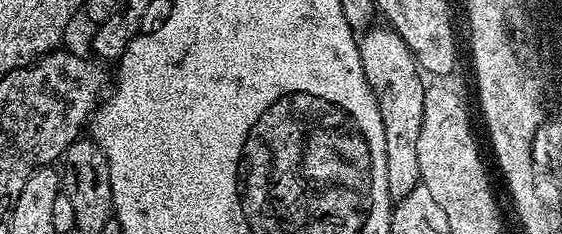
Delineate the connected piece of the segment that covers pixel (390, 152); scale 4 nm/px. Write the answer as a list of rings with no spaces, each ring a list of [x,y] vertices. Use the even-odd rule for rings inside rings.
[[[390,28],[375,29],[368,29],[358,39],[359,55],[385,128],[385,176],[389,179],[389,192],[392,199],[398,200],[413,192],[413,188],[421,182],[417,164],[417,136],[421,136],[425,82],[419,79],[419,64],[399,33]]]

